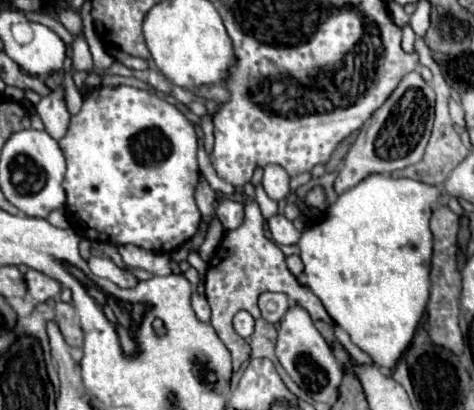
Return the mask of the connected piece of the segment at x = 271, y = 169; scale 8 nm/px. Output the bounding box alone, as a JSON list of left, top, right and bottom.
[262,165,290,201]

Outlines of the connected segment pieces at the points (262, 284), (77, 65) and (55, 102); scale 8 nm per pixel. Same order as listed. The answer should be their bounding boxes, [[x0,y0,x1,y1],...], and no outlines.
[[204,201,334,371],[72,35,92,73],[36,89,70,141]]

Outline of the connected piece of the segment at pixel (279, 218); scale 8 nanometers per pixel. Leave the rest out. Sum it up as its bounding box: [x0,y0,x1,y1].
[268,215,300,245]

